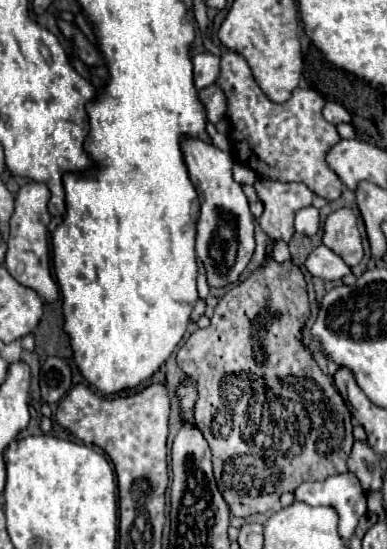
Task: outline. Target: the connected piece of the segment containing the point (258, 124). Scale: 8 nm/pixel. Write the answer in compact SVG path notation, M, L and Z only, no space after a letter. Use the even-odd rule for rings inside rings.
M224 50L220 56L218 84L228 98L228 136L234 146L232 156L236 162L250 166L264 178L274 178L280 182L302 182L314 194L326 200L336 200L340 196L344 184L324 162L324 154L340 140L340 136L336 126L322 118L322 106L326 102L318 92L296 88L288 102L276 104L268 100L260 86L254 82L246 60L230 50Z

